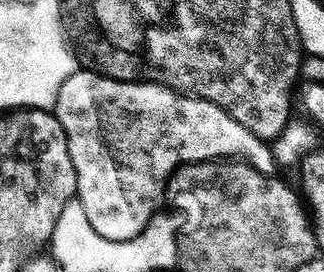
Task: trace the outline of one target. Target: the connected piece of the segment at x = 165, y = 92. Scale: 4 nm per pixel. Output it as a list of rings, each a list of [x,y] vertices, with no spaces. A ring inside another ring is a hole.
[[[88,67],[76,71],[70,72],[57,86],[51,112],[61,125],[73,164],[71,177],[75,182],[76,204],[87,223],[99,235],[129,237],[144,226],[146,218],[155,209],[152,197],[159,193],[159,185],[149,181],[149,168],[160,153],[181,152],[182,162],[194,162],[213,158],[240,158],[247,155],[245,153],[259,153],[264,147],[266,150],[264,140],[201,95],[178,92],[156,81],[120,81]]]

